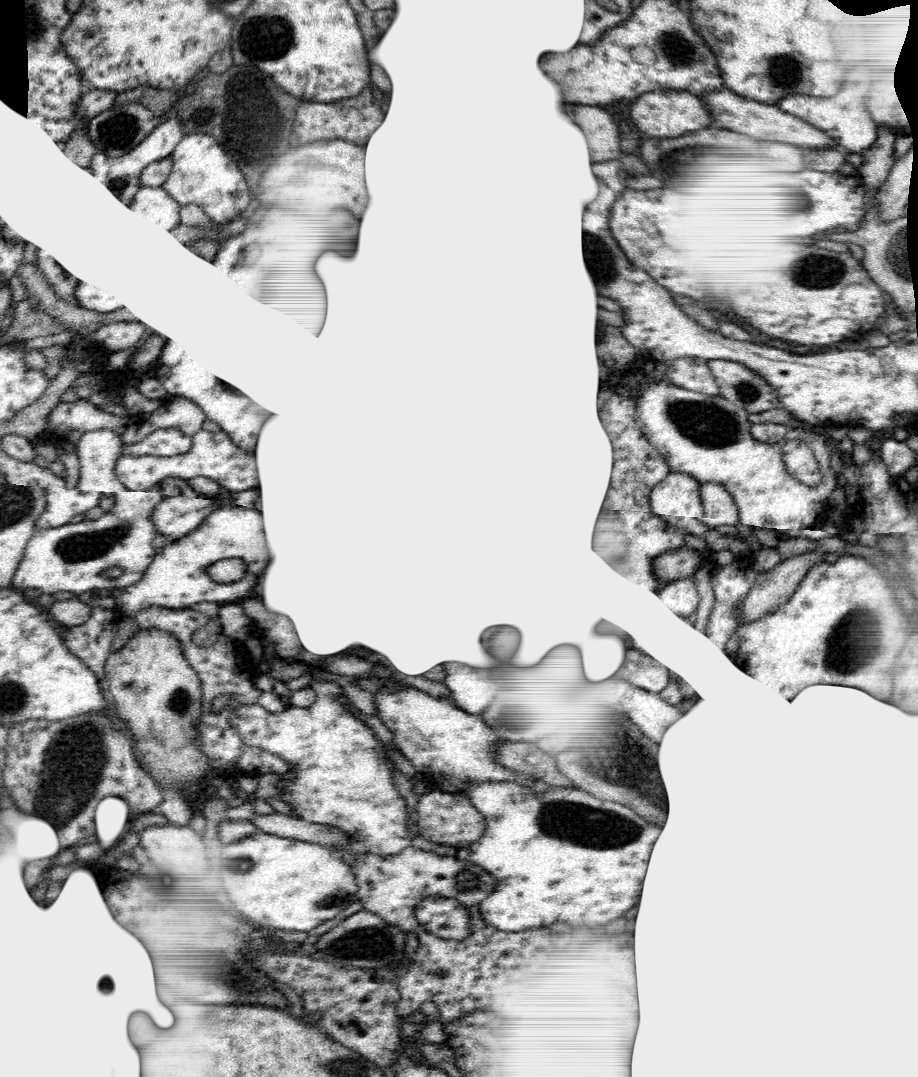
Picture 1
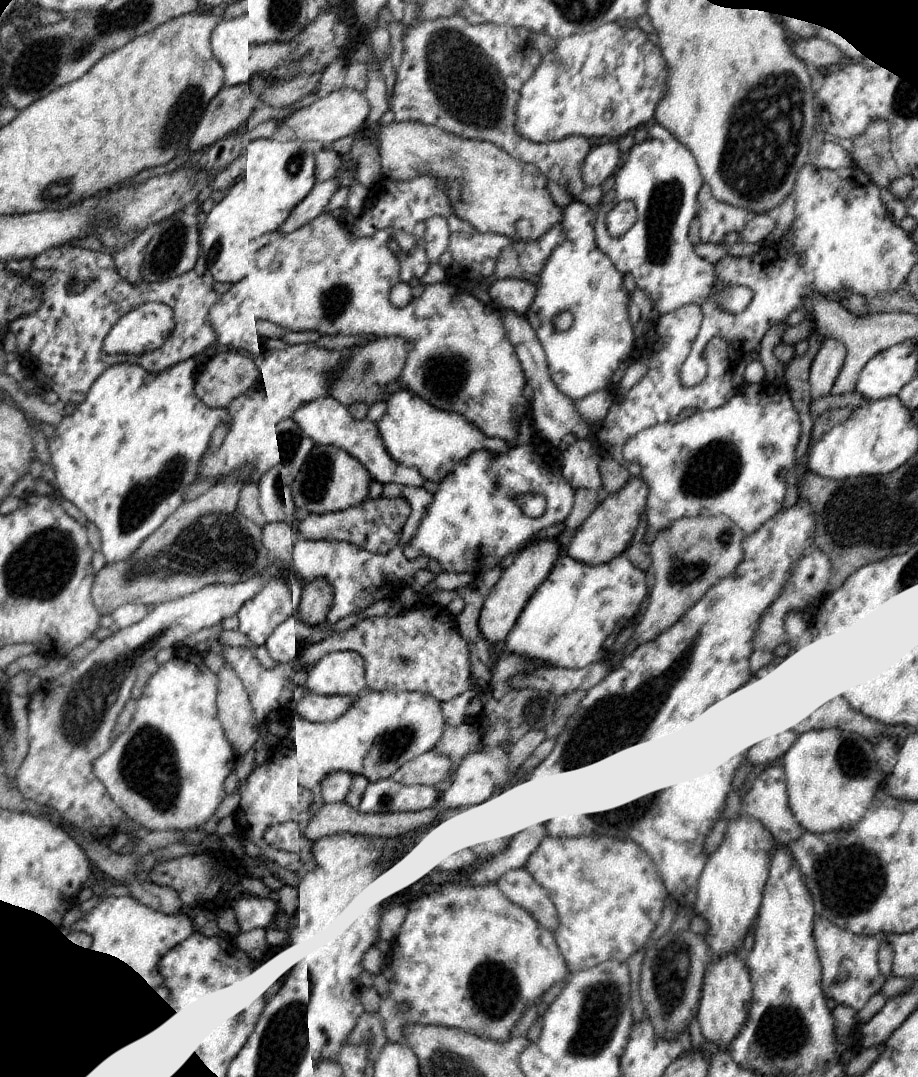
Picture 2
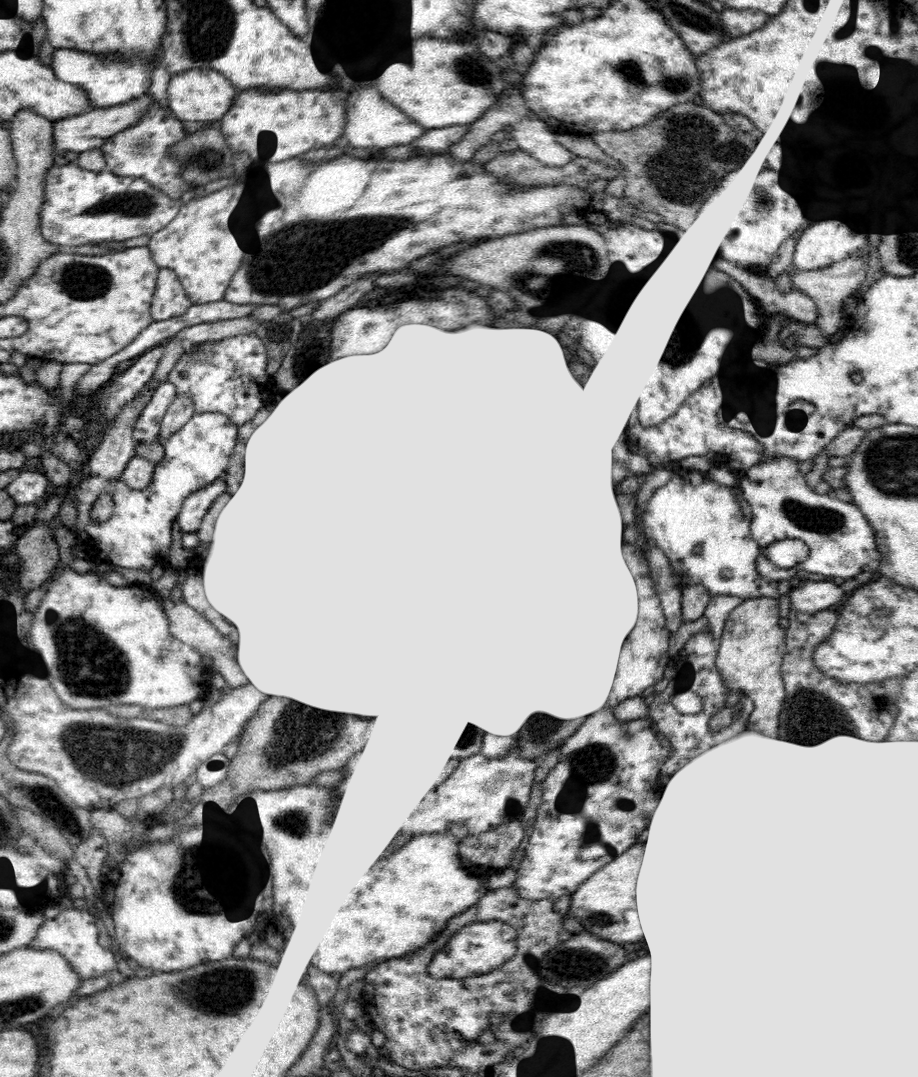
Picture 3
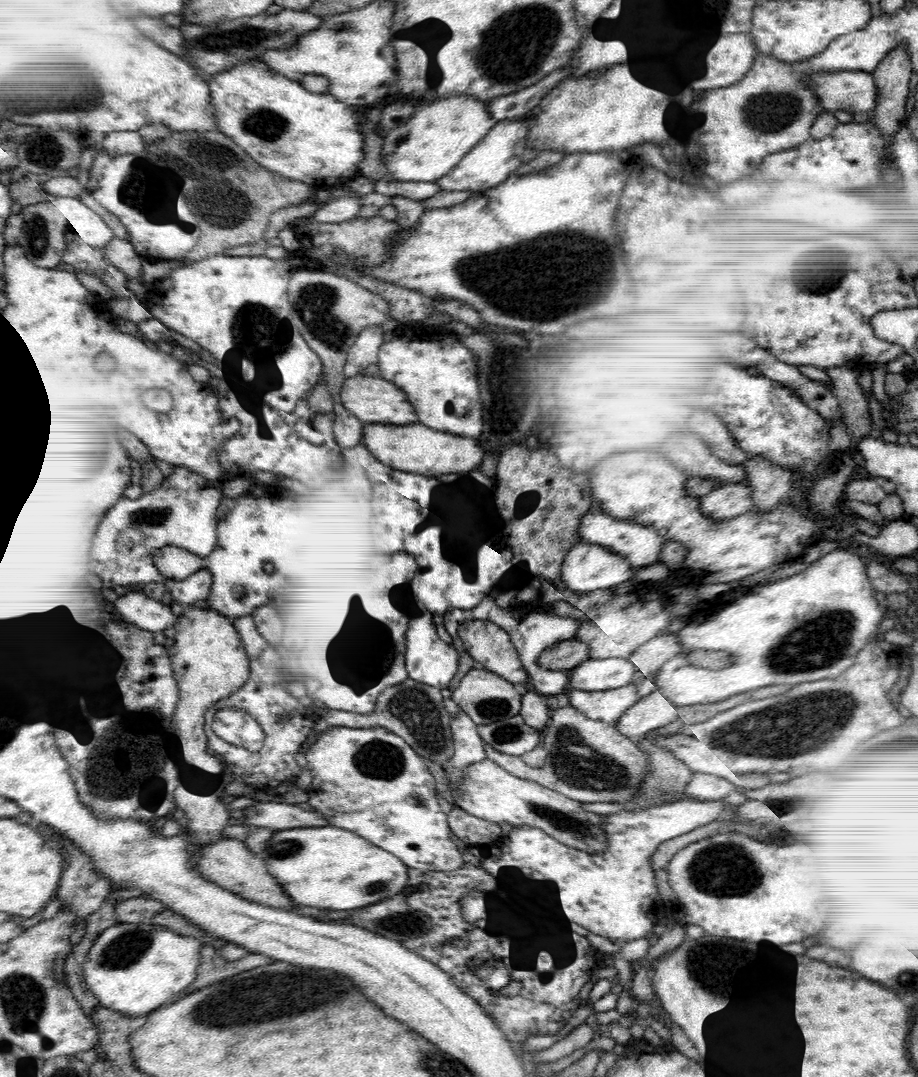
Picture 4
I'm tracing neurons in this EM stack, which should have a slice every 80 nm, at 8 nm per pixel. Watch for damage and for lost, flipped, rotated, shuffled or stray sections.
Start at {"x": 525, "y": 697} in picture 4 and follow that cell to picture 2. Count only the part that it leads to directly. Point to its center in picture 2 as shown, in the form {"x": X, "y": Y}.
{"x": 280, "y": 541}

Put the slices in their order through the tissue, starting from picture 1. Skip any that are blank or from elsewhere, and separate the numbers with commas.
1, 2, 3, 4

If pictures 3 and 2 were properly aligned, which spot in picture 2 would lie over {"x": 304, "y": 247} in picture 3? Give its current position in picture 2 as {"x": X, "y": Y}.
{"x": 617, "y": 738}

